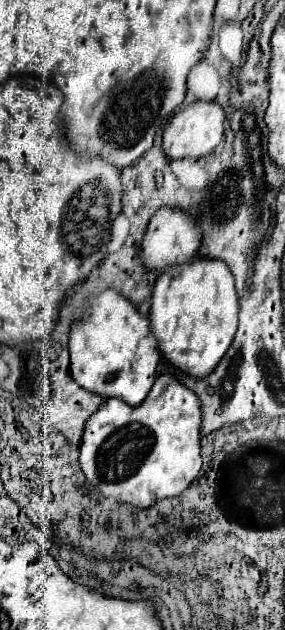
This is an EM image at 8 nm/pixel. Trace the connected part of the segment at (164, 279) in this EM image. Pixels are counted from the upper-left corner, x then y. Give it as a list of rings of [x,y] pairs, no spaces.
[[[193,257],[159,275],[151,297],[149,319],[167,361],[193,377],[203,377],[213,371],[213,365],[217,365],[229,349],[237,331],[237,311],[239,301],[229,267],[219,259]]]

